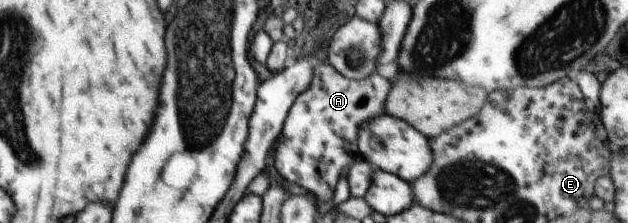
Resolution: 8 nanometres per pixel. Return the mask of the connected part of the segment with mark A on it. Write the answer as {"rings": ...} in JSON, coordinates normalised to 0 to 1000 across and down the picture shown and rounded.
{"rings":[[[522,274],[505,278],[492,390],[473,430],[436,641],[433,740],[447,803],[476,825],[506,901],[527,901],[549,749],[573,700],[570,578],[576,552],[611,511],[621,359],[600,318],[576,359],[546,345]]]}

